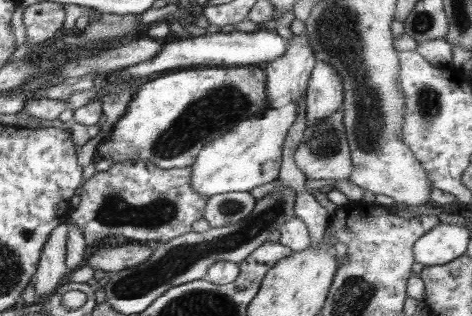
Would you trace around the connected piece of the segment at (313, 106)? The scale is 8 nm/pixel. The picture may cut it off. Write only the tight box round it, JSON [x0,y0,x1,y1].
[306,60,343,125]

